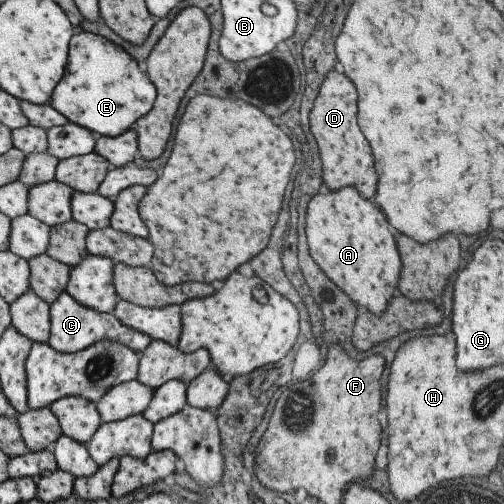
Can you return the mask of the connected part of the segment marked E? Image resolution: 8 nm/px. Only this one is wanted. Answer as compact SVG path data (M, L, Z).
M79 31L70 40L66 72L54 88L49 103L69 123L86 128L97 136L116 137L127 132L131 127L135 127L135 123L152 110L156 96L156 88L143 66L139 65L128 52L124 52L120 46L116 46L98 34Z

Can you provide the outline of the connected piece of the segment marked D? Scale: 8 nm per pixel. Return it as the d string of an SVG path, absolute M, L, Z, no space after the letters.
M330 71L319 88L310 116L309 125L319 146L323 166L323 183L332 190L354 186L366 200L376 194L376 170L370 144L356 124L356 86L344 73Z

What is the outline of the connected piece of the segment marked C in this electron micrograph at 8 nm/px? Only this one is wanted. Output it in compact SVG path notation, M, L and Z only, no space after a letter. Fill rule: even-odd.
M66 292L58 296L58 300L49 306L51 322L48 346L62 353L76 353L99 341L118 342L130 350L142 354L153 342L146 334L136 332L120 324L114 314L100 314L92 308L86 308L74 301Z

